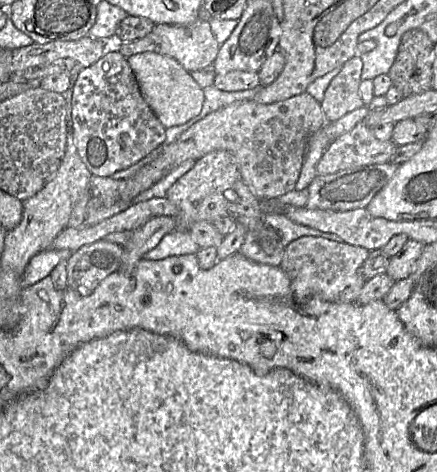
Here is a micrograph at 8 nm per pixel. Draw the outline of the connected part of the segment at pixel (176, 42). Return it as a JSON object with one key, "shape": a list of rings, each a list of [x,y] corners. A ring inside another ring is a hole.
{"shape":[[[200,18],[189,25],[157,24],[145,37],[119,43],[116,45],[116,49],[126,58],[143,52],[159,53],[175,59],[190,73],[202,69],[212,69],[220,45],[211,32],[209,18]]]}

